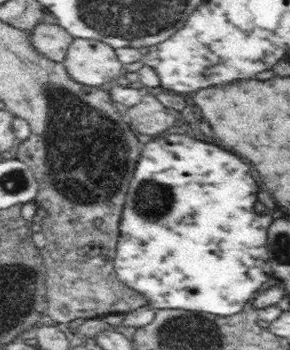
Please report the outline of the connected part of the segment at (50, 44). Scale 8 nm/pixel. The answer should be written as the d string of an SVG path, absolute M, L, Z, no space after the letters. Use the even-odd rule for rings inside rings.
M39 22L33 28L33 46L49 60L63 62L72 37L58 24Z

